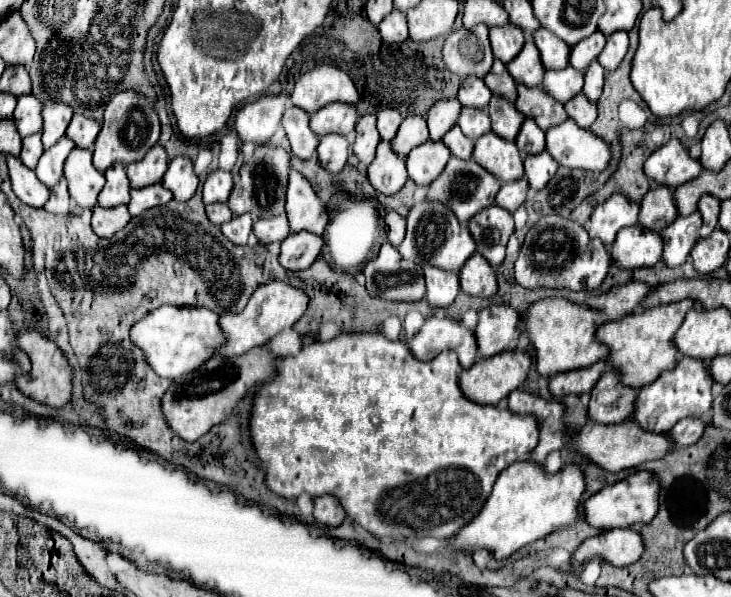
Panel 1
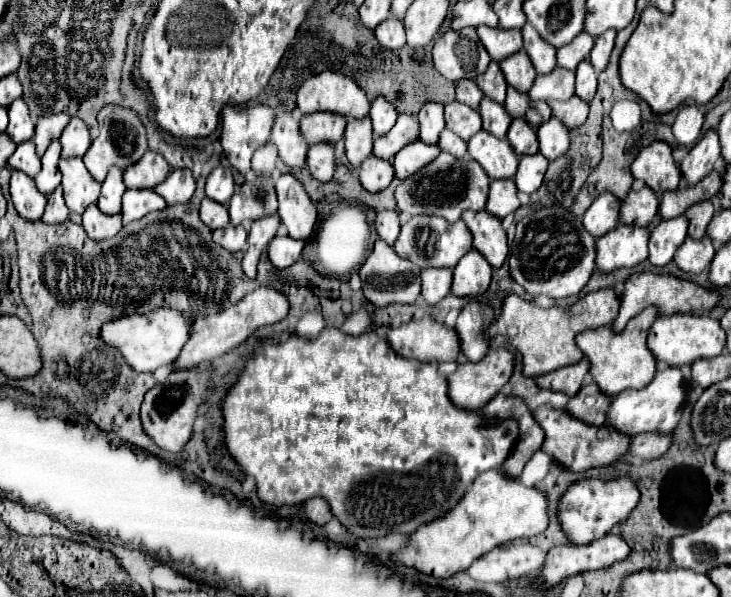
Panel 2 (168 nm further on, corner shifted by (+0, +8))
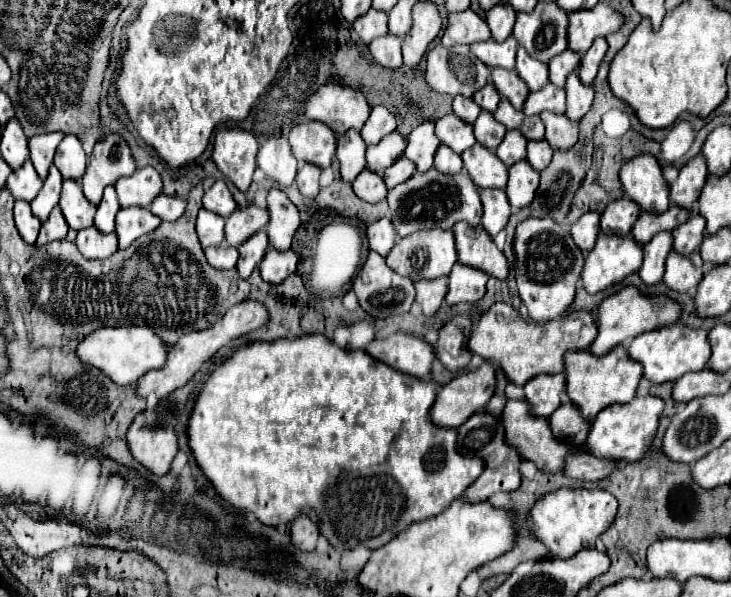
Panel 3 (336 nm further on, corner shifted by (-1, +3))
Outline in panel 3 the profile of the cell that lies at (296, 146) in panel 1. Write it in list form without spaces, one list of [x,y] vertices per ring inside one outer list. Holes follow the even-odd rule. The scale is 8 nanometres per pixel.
[[[272,137],[268,139],[256,155],[258,167],[264,171],[264,175],[272,181],[276,181],[282,187],[288,187],[294,183],[298,161],[294,159],[288,139],[286,137]]]

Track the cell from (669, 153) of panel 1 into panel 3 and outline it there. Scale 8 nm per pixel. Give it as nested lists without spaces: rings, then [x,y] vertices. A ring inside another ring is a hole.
[[[636,155],[628,159],[620,169],[620,183],[628,199],[632,199],[642,211],[664,213],[670,207],[668,183],[652,155]]]

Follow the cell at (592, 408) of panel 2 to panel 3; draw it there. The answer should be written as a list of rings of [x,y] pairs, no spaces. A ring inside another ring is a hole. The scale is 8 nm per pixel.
[[[562,403],[550,417],[550,431],[554,431],[554,437],[564,439],[572,447],[582,447],[586,437],[588,437],[588,427],[590,423],[582,419],[580,411],[572,403]]]

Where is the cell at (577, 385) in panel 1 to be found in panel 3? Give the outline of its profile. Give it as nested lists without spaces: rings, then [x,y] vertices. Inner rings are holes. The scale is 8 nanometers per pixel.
[[[564,373],[558,375],[536,375],[524,385],[524,399],[532,405],[534,417],[548,417],[560,407],[564,393]]]

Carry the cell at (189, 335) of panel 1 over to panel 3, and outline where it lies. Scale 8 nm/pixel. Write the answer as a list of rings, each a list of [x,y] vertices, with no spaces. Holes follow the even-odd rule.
[[[102,327],[86,335],[76,347],[76,353],[84,365],[96,367],[118,385],[134,385],[142,373],[158,369],[166,361],[166,345],[150,327]]]

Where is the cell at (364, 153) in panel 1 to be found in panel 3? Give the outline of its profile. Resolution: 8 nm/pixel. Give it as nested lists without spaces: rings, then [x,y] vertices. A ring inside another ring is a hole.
[[[346,131],[342,137],[338,137],[336,143],[336,159],[340,161],[340,177],[348,183],[352,183],[360,171],[366,167],[366,143],[356,131]]]

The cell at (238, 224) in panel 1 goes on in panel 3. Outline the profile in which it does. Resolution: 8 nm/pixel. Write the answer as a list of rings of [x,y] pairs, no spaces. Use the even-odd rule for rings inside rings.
[[[222,243],[218,247],[204,249],[204,255],[206,255],[206,261],[218,269],[232,269],[238,261],[238,249],[228,247],[226,243]]]

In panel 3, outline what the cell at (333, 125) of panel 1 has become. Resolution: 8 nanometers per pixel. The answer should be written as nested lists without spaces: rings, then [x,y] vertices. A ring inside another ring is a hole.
[[[304,121],[296,125],[288,135],[288,143],[290,143],[292,155],[298,161],[312,163],[320,169],[330,167],[336,153],[334,131],[330,131],[330,127],[318,121]]]

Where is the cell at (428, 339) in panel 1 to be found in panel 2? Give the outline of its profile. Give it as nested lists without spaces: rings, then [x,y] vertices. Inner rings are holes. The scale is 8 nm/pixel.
[[[431,316],[409,320],[387,332],[387,340],[405,358],[419,362],[455,362],[461,354],[461,342],[453,328],[435,322]]]

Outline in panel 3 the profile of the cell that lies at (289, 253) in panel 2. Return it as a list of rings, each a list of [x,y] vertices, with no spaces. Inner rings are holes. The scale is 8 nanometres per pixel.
[[[270,247],[260,263],[260,277],[270,285],[278,285],[296,271],[296,263],[298,257],[294,251],[282,253],[282,251],[272,251]]]

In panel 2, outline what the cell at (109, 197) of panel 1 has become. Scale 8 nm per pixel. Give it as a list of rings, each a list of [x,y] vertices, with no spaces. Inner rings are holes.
[[[113,166],[103,182],[103,188],[101,188],[101,196],[97,200],[97,206],[101,208],[101,212],[105,214],[117,214],[121,210],[121,196],[123,192],[127,190],[125,184],[123,184],[123,178],[121,178],[121,170],[117,166]]]

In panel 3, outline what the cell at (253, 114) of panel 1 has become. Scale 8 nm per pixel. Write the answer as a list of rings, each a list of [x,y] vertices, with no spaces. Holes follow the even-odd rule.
[[[220,129],[214,135],[212,159],[220,173],[230,179],[238,191],[246,193],[256,169],[258,141],[252,133],[240,129]]]

